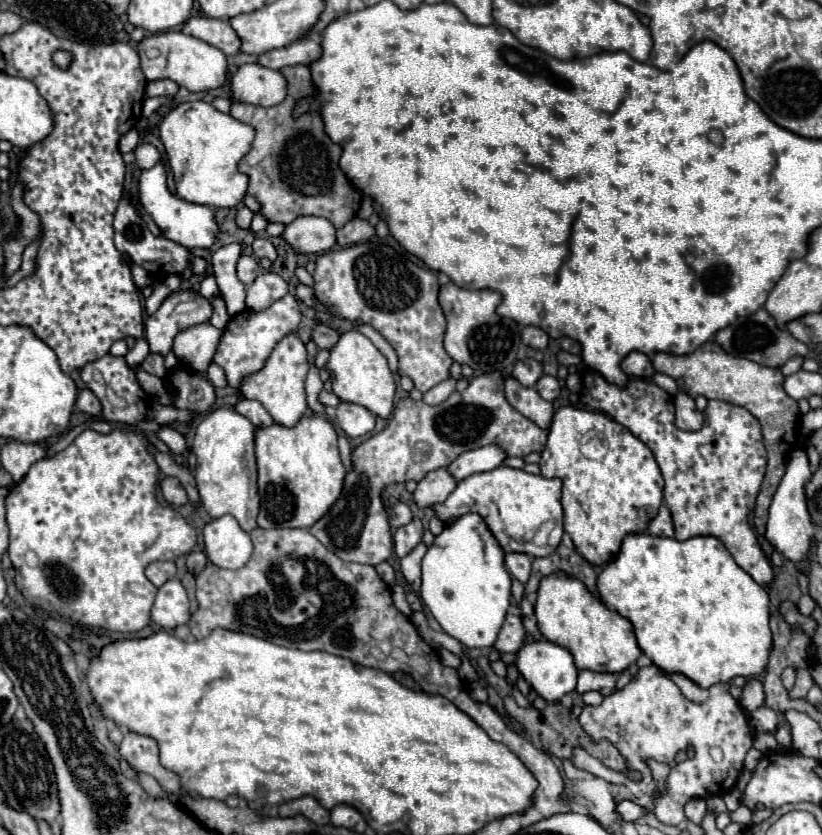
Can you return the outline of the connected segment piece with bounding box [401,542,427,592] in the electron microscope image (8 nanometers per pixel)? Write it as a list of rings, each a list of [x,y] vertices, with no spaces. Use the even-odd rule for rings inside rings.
[[[419,542],[405,558],[401,558],[401,572],[415,592],[419,592],[421,588],[421,558],[425,552],[427,552],[425,542]]]

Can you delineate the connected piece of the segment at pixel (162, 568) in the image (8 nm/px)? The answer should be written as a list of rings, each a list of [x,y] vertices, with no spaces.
[[[163,560],[163,562],[151,562],[145,568],[145,576],[155,584],[161,586],[165,584],[169,578],[175,576],[175,564],[171,560]]]

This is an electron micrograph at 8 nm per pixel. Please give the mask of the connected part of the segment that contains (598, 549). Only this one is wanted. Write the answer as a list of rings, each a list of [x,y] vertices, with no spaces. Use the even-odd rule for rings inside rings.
[[[559,408],[553,416],[539,468],[545,478],[563,480],[565,532],[589,564],[605,564],[627,534],[645,532],[663,502],[663,476],[653,452],[635,434],[601,412]],[[587,430],[601,430],[607,438],[609,450],[601,460],[589,460],[579,450],[579,438]]]

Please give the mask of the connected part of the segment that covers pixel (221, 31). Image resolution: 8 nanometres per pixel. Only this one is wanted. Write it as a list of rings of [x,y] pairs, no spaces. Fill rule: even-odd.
[[[209,16],[189,18],[183,24],[181,32],[219,48],[227,56],[237,54],[239,46],[241,46],[239,36],[235,34],[235,30],[225,20],[219,20],[219,18],[209,18]]]

